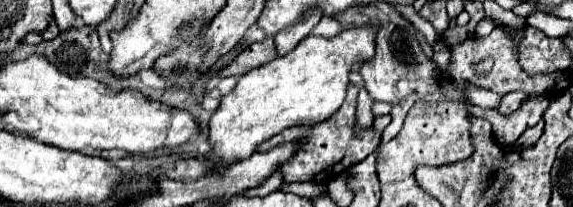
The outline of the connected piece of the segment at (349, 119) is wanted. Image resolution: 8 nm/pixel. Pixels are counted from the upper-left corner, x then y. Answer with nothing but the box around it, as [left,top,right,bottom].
[279,83,381,183]

